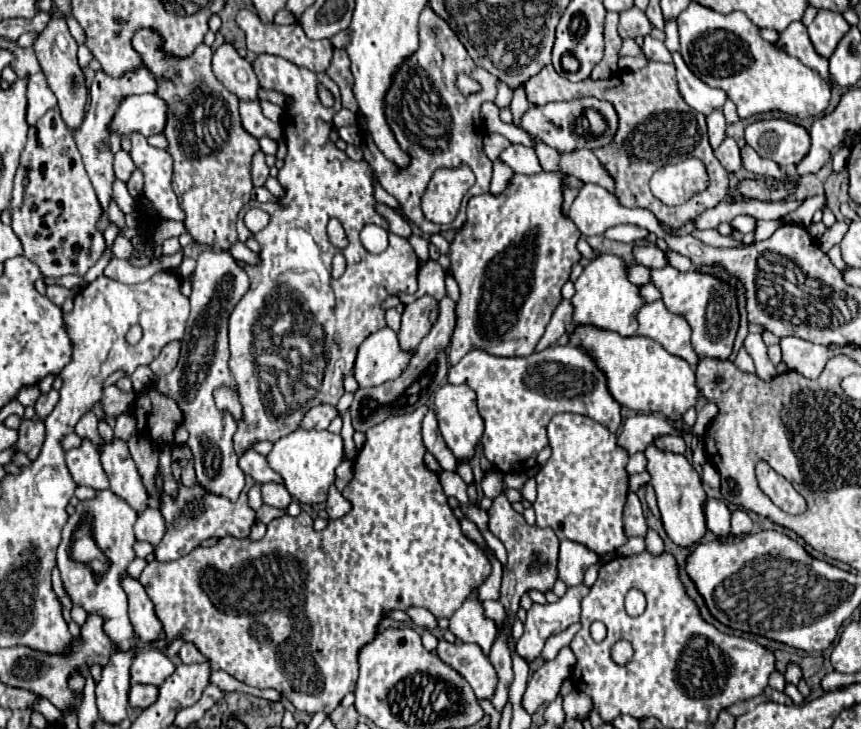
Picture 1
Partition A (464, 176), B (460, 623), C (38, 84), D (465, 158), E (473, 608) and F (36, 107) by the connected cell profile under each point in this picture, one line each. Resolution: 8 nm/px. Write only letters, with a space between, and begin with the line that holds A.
A
B E
C F
D

